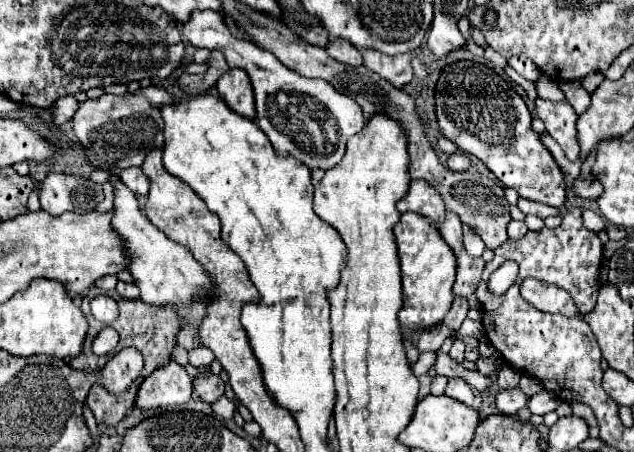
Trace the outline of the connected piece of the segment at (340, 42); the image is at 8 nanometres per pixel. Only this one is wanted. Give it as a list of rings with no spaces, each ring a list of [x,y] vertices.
[[[333,39],[333,41],[329,41],[327,53],[329,53],[329,57],[333,57],[333,59],[339,61],[339,63],[353,65],[353,67],[363,65],[361,51],[355,49],[347,39]]]

